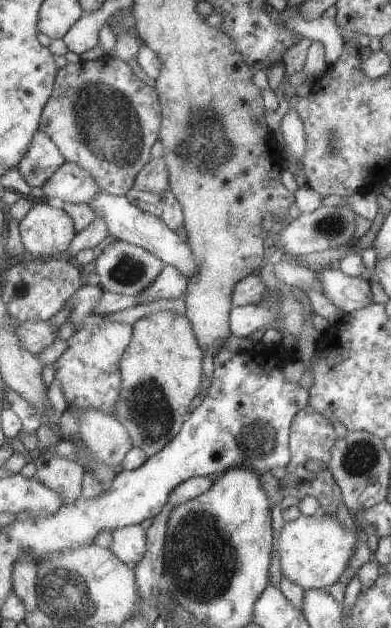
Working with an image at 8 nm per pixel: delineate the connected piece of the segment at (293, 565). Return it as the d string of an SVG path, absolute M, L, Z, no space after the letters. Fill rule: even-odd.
M316 512L311 516L302 514L294 521L285 521L273 548L279 554L282 576L305 590L328 590L338 582L339 576L348 565L348 558L351 558L358 539L356 530L355 526L341 526L338 516L332 517L323 512Z

